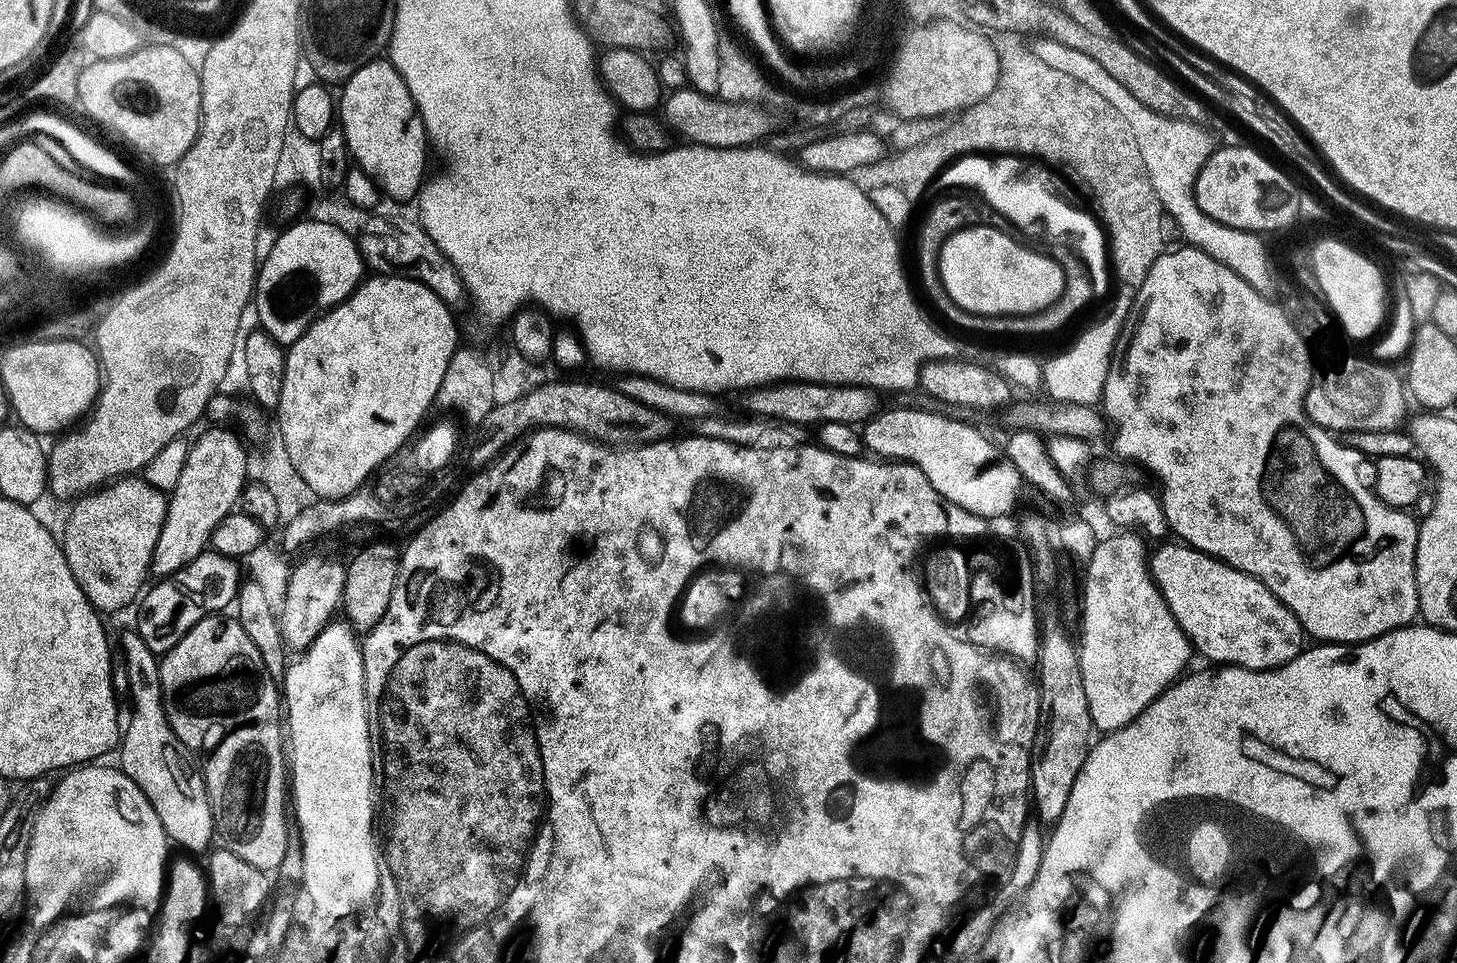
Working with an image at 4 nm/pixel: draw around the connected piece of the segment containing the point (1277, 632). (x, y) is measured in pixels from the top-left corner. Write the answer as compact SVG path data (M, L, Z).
M1171 542L1165 548L1160 548L1157 552L1153 551L1150 556L1150 567L1152 577L1160 592L1166 598L1166 602L1170 606L1170 610L1174 614L1174 618L1178 622L1178 626L1182 626L1184 633L1190 638L1193 649L1197 653L1200 652L1208 660L1213 660L1213 665L1227 666L1230 668L1245 668L1246 670L1254 670L1255 672L1272 672L1276 668L1286 666L1290 662L1294 662L1300 657L1301 652L1305 651L1306 633L1304 627L1298 622L1298 618L1294 613L1273 594L1269 588L1262 586L1262 582L1258 582L1250 574L1239 572L1237 568L1232 568L1229 564L1223 564L1221 560L1214 559L1213 556L1207 556L1205 552L1200 552L1196 548L1190 548L1180 542Z

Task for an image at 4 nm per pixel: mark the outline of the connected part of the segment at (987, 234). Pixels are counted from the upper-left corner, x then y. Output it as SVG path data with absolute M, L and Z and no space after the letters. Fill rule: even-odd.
M995 226L987 228L968 228L959 232L946 246L940 255L940 280L948 296L959 308L971 312L974 316L992 316L992 310L1000 308L1004 302L1005 316L1032 316L1054 306L1056 300L1062 298L1066 278L1059 262L1043 252L1035 252L1024 244L1019 244L1012 236L999 232Z

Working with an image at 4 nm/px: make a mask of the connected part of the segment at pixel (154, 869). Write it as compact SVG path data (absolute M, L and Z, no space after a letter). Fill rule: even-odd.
M113 766L113 768L98 769L96 780L72 780L69 784L64 784L61 788L54 789L52 796L45 799L44 807L40 809L36 825L32 831L32 837L30 838L30 854L26 858L26 886L28 887L30 920L32 916L33 922L40 927L40 930L47 930L73 914L110 912L132 905L145 910L155 909L155 904L157 907L163 901L166 891L166 869L170 864L170 855L168 856L170 841L166 830L163 829L161 819L155 813L154 806L147 800L146 794L119 767Z

